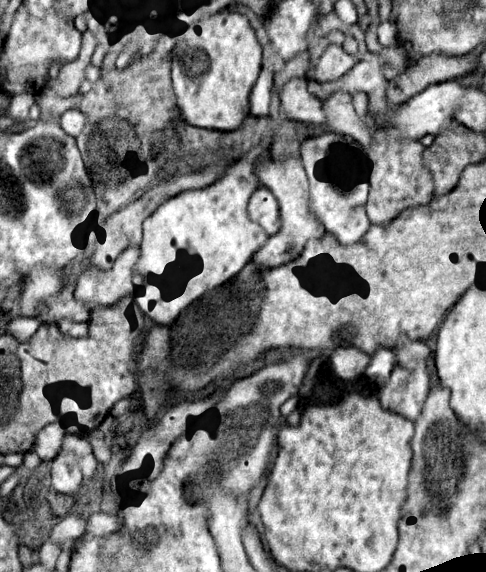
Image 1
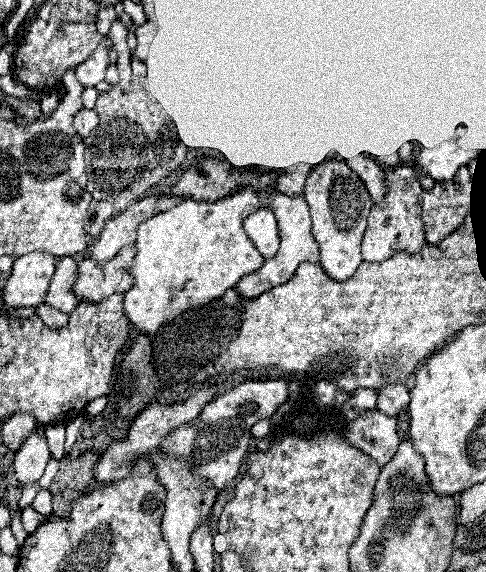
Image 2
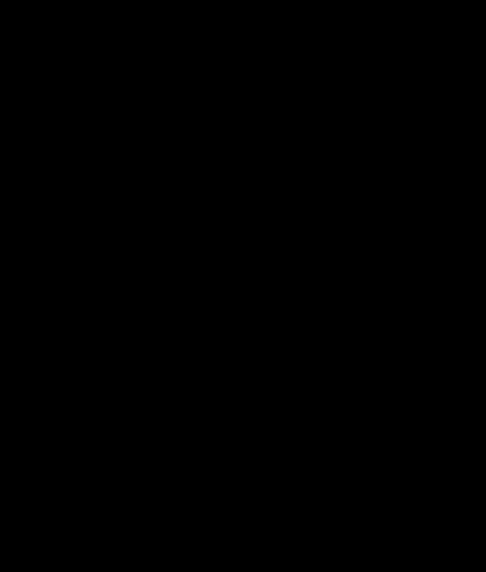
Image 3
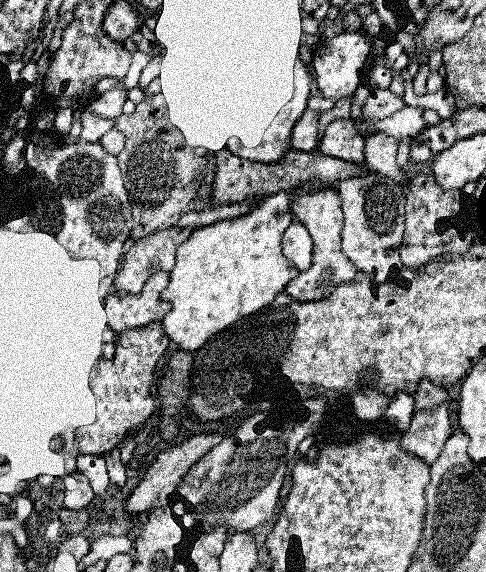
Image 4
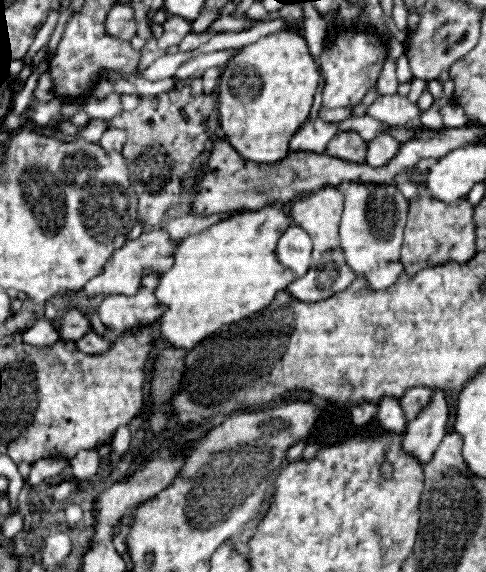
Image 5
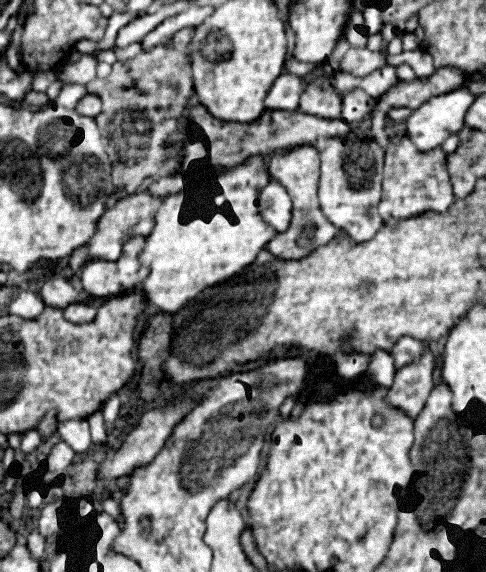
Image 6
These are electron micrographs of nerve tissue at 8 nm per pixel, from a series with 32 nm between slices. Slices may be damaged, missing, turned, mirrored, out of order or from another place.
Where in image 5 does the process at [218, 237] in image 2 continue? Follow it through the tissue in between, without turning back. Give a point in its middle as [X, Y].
[229, 272]

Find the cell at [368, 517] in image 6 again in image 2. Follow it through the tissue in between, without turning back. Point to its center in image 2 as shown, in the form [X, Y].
[287, 533]

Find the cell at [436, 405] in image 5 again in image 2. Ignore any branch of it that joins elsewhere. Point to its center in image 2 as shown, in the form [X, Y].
[377, 435]

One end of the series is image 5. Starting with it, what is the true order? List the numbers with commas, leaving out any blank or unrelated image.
5, 6, 4, 1, 2

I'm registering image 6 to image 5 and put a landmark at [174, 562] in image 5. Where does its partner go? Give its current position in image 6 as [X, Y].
[171, 526]

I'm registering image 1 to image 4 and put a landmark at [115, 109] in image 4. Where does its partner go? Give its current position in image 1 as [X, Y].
[70, 90]

